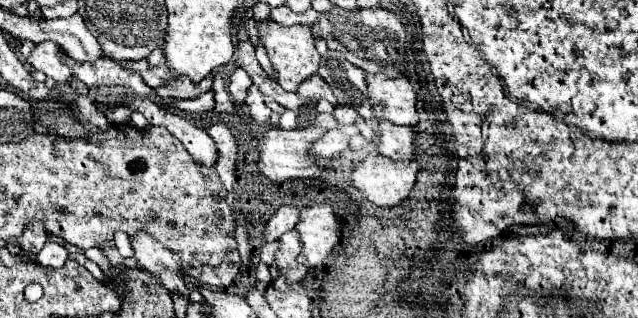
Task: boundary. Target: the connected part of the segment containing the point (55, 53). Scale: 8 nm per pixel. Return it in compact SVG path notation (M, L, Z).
M41 42L35 44L33 52L27 58L35 70L45 72L55 82L67 82L71 78L71 68L67 68L59 58L59 46L55 42Z

